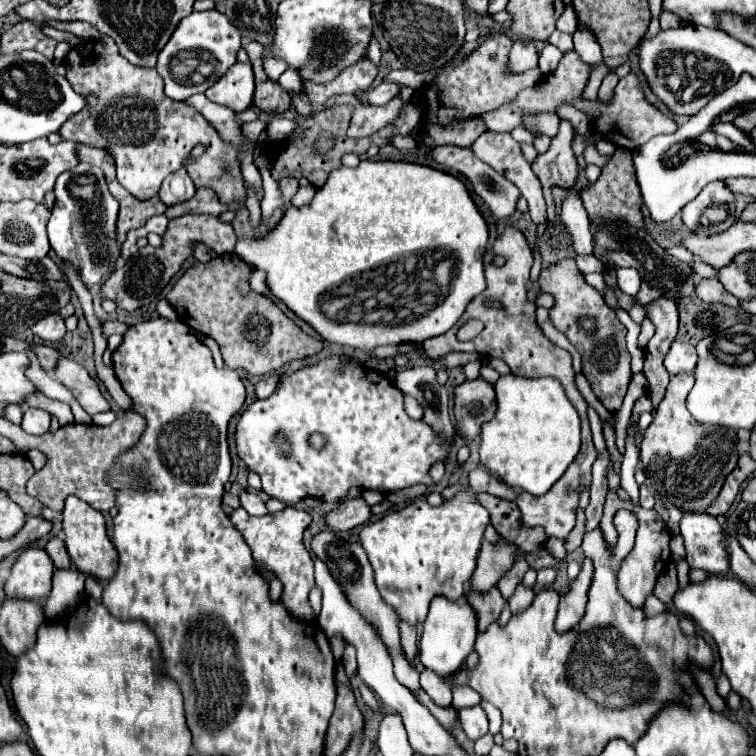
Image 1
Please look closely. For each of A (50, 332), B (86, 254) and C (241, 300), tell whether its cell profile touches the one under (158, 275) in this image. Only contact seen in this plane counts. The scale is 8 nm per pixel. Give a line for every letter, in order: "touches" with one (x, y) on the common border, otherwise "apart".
A: apart
B: touches (113, 272)
C: touches (224, 253)

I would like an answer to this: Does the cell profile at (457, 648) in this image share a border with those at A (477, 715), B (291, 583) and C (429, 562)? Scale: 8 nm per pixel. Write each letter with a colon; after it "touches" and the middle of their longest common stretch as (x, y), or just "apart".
A: apart
B: apart
C: touches (433, 598)

